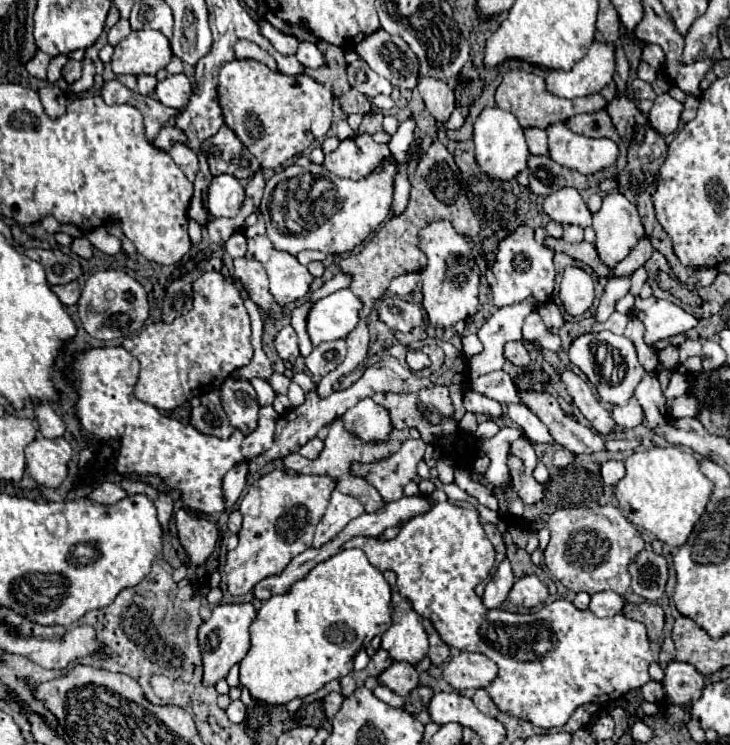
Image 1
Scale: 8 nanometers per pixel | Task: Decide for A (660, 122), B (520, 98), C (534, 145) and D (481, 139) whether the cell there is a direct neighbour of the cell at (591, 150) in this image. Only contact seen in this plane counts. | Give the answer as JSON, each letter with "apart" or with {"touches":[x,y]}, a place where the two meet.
{"A":"apart","B":{"touches":[555,122]},"C":{"touches":[547,141]},"D":"apart"}

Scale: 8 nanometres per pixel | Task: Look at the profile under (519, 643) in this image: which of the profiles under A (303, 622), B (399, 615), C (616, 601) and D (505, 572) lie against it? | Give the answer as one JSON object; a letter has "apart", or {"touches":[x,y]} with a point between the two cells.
{"A":{"touches":[365,556]},"B":{"touches":[401,594]},"C":{"touches":[600,616]},"D":{"touches":[486,606]}}

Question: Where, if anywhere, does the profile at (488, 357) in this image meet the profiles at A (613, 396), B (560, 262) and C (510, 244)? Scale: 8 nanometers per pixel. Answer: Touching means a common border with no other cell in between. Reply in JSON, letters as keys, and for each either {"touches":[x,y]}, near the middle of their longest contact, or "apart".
{"A":"apart","B":"apart","C":{"touches":[518,302]}}

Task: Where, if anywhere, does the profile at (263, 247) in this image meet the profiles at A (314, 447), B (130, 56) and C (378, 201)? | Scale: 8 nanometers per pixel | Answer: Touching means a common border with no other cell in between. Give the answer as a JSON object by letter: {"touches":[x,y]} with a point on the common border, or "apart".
{"A":"apart","B":"apart","C":{"touches":[276,248]}}

